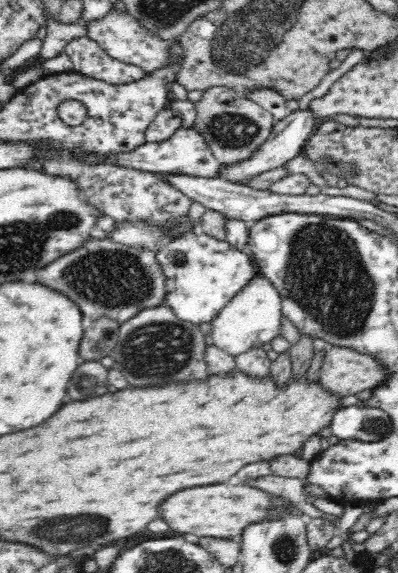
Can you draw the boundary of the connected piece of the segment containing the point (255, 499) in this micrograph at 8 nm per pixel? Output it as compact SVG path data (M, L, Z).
M241 483L241 485L203 485L193 489L183 489L179 493L169 495L159 509L159 517L167 521L167 525L173 531L179 533L193 533L201 539L239 538L245 525L253 521L263 521L271 515L270 493L253 489L253 487Z

